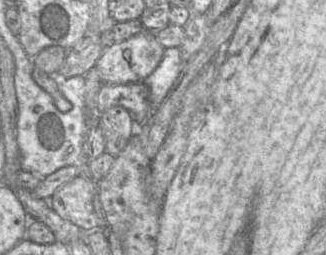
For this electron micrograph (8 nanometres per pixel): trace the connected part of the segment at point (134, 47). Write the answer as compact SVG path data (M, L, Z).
M142 30L125 41L106 47L95 67L103 84L126 85L143 82L160 64L164 50L157 41L155 32Z

